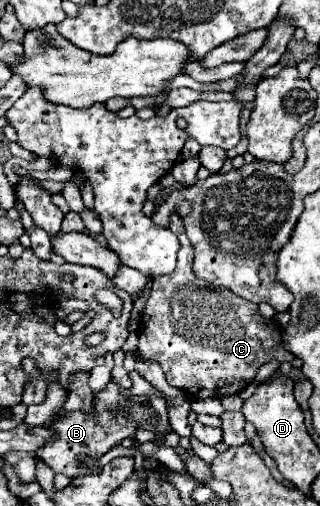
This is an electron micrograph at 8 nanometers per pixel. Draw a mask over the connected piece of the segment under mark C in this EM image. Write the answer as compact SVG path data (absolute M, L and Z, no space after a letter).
M172 216L170 230L180 240L178 264L168 276L152 280L152 294L138 320L138 354L142 362L158 362L166 374L166 382L182 388L196 400L242 392L254 380L258 368L272 358L292 362L294 354L284 348L282 328L276 320L264 318L254 302L232 294L228 288L212 286L194 276L194 248L180 216Z

